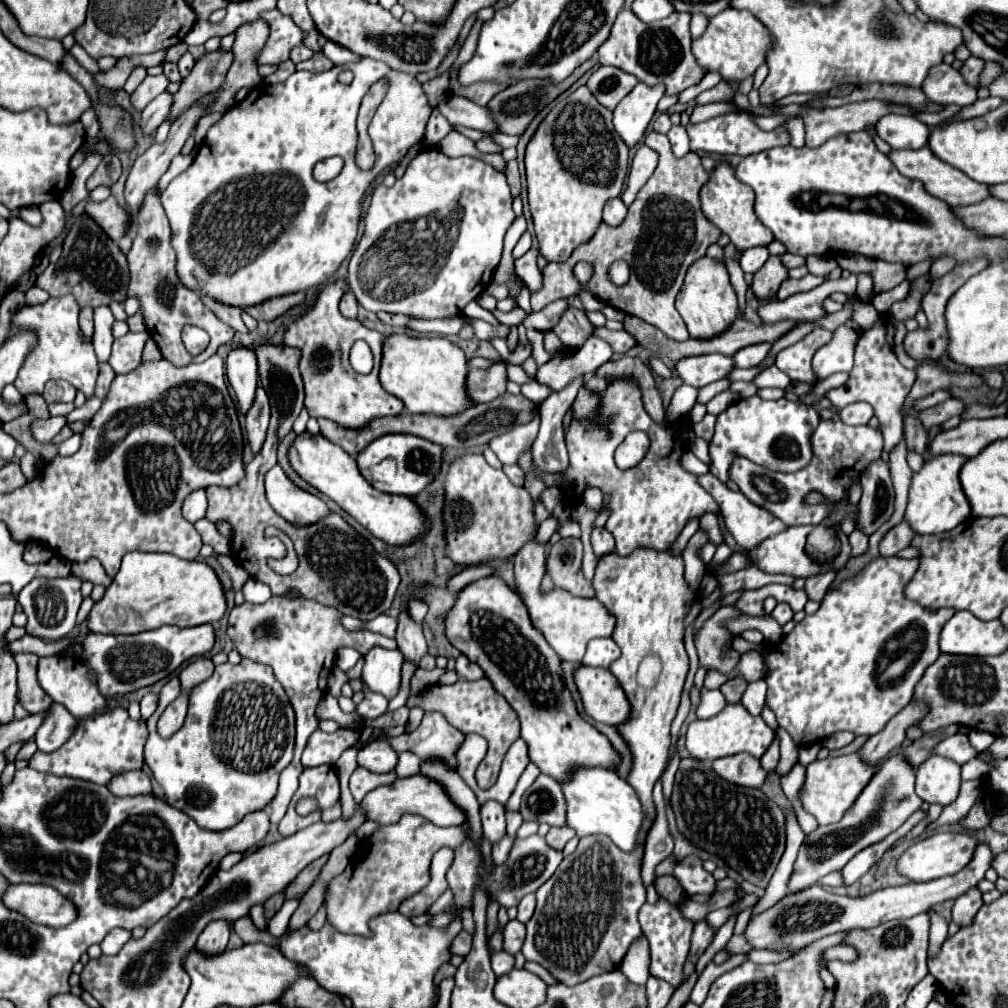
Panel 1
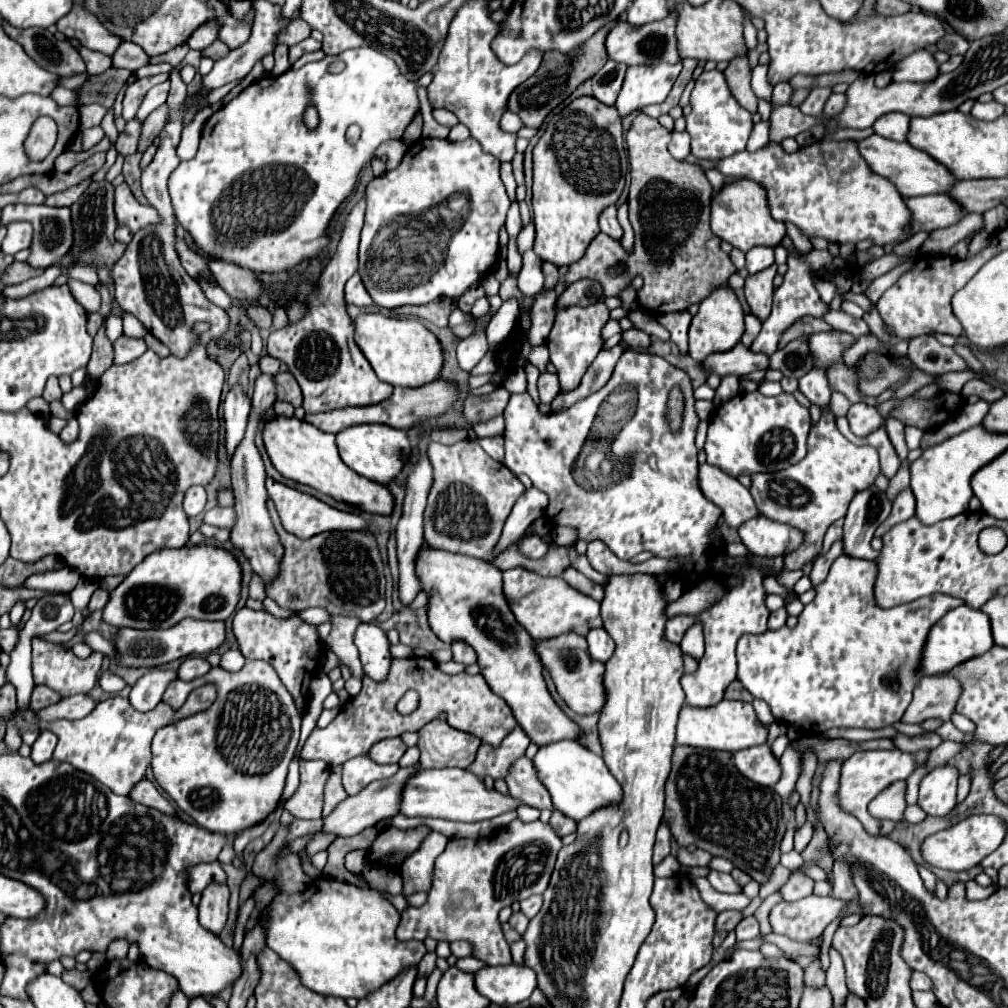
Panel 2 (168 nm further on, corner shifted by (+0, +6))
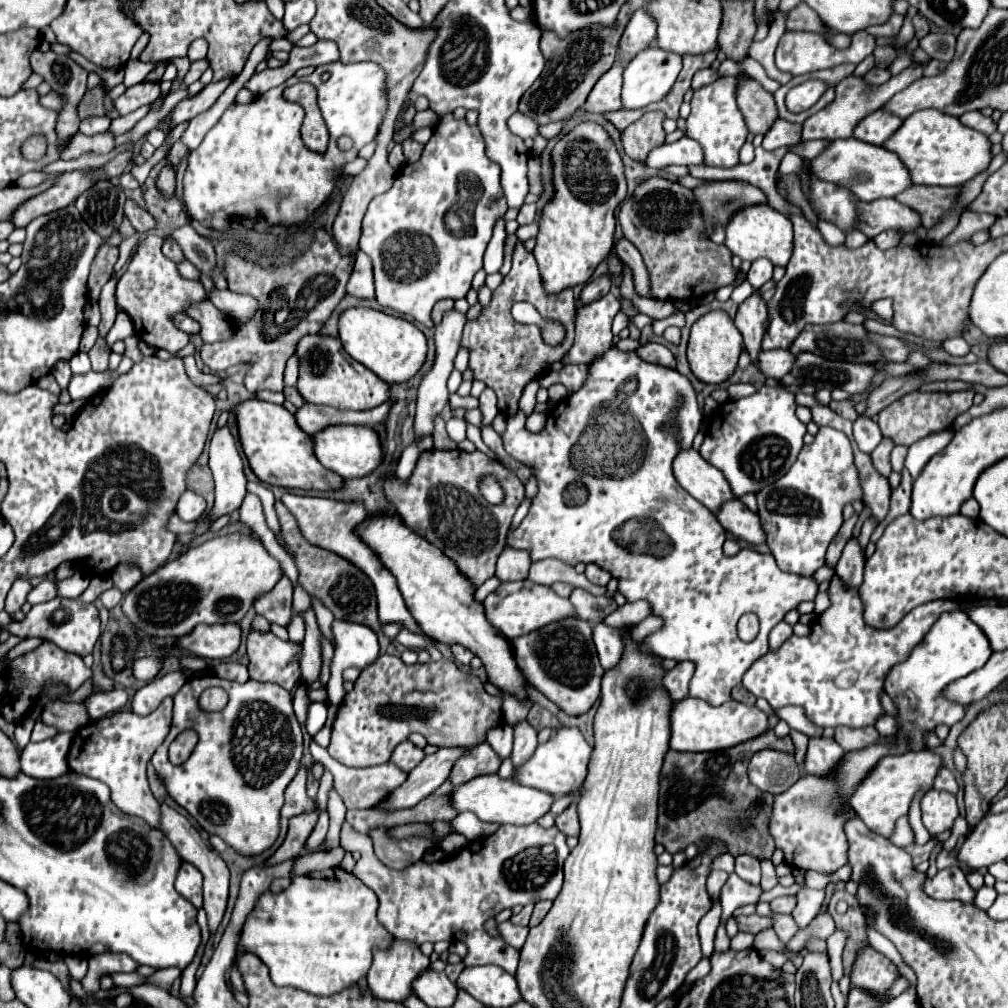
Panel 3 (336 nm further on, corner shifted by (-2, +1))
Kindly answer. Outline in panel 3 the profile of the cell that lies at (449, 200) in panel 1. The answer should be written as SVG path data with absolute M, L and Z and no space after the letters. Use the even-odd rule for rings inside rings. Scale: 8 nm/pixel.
M454 114L440 116L420 160L406 164L398 172L394 186L370 202L362 220L360 250L372 258L378 304L388 306L400 314L408 314L416 322L434 328L434 322L430 318L432 306L440 298L466 296L474 274L482 268L482 256L492 238L492 228L496 220L506 214L506 210L508 206L500 186L500 166L486 156L486 144L480 128L476 124L470 126L464 118L456 120ZM426 210L458 210L462 228L458 232L452 232L448 226L442 226L440 220L426 220Z

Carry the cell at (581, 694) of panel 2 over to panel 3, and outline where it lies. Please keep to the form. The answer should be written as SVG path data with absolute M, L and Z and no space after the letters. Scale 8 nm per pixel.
M568 616L560 622L552 622L530 634L510 640L510 646L516 666L522 672L526 684L542 692L566 714L584 714L600 698L600 682L604 676L604 668L598 662L590 622Z

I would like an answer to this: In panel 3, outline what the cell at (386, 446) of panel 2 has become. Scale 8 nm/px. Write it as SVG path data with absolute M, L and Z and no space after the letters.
M330 424L324 430L312 434L314 454L318 462L326 468L336 472L342 478L362 478L372 474L384 460L384 450L380 446L380 438L376 432L362 424Z

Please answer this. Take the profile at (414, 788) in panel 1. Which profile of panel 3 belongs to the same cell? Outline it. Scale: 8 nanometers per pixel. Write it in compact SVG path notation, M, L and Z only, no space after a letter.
M490 774L490 776L480 776L480 778L474 778L472 782L462 784L452 794L452 802L454 802L454 808L458 812L470 810L470 812L474 812L484 822L526 826L526 824L536 822L540 816L544 816L550 810L550 806L554 802L554 796L552 794L546 794L542 790L524 788L518 782L514 782L512 778L506 778L504 780L498 774Z

